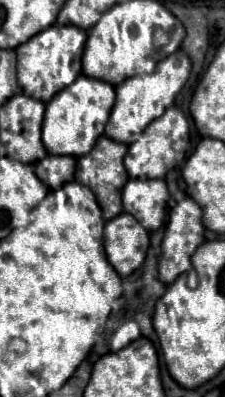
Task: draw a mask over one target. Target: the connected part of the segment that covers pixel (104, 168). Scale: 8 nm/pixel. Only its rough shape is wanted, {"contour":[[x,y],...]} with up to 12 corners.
{"contour":[[108,136],[78,158],[76,182],[88,186],[104,220],[122,212],[128,146]]}

